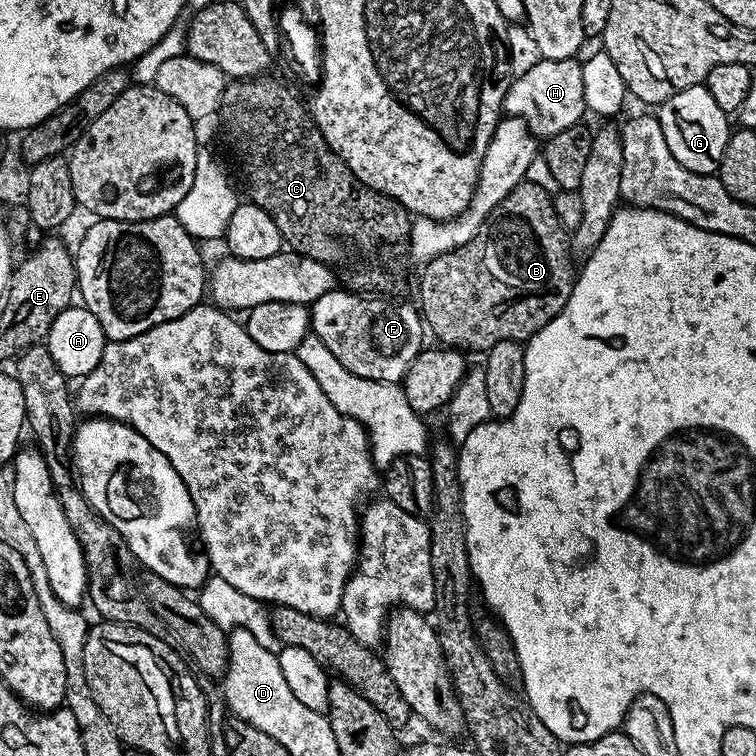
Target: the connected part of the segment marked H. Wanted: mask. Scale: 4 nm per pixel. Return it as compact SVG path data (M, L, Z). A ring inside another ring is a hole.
M573 58L571 60L542 60L537 59L520 77L513 79L508 86L508 93L504 95L503 111L509 116L517 116L525 120L532 135L537 138L547 138L566 130L570 126L581 123L585 115L584 95L582 94L582 70L581 61Z

